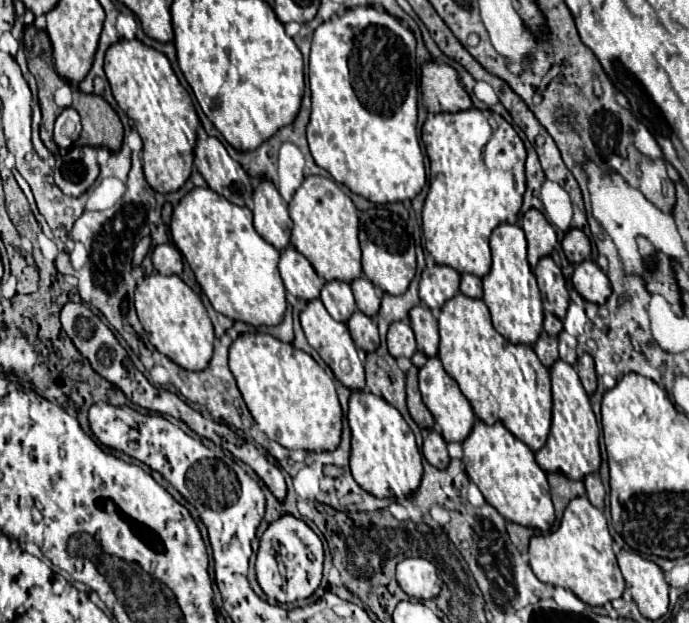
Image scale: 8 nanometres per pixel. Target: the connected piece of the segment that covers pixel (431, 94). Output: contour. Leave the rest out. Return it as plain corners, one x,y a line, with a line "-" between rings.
426,63
420,79
422,101
430,113
456,113
472,107
470,95
462,87
454,67
446,63

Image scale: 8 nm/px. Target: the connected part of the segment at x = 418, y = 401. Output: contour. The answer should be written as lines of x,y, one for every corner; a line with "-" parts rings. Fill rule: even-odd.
410,367
410,371
406,373
406,401
408,401
408,411
412,415
412,419
418,423
418,427
430,429
434,425
434,417
428,411
428,407
424,405
422,396
418,388
418,371
416,367

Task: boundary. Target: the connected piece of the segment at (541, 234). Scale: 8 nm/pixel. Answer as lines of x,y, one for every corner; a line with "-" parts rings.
530,209
524,213
522,229
528,241
528,261
530,261
530,267
534,269
540,257
546,257
552,253
558,241
556,231
550,225
550,221
544,217
544,213
540,213
538,209

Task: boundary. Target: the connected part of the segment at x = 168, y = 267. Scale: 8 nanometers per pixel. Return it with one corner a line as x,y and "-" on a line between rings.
172,243
156,245
152,251
154,269
162,275
180,275
182,273
182,255

